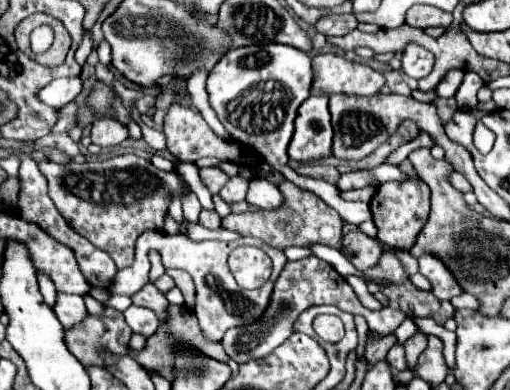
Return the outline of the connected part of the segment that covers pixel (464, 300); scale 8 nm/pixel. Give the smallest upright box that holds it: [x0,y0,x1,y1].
[452,294,478,310]

